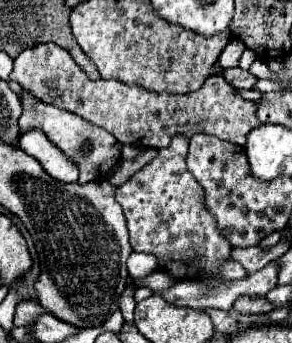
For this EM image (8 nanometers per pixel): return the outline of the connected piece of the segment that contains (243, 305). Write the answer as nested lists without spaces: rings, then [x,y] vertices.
[[[238,297],[234,307],[244,313],[244,315],[250,315],[250,313],[270,313],[274,311],[274,305],[266,299],[266,297]]]

